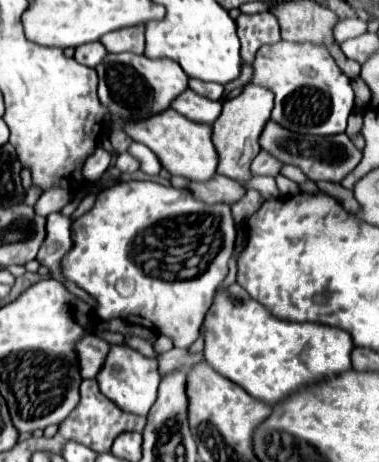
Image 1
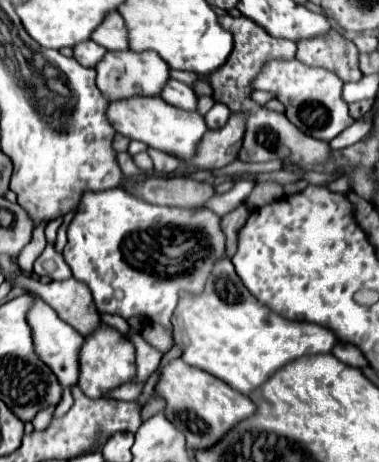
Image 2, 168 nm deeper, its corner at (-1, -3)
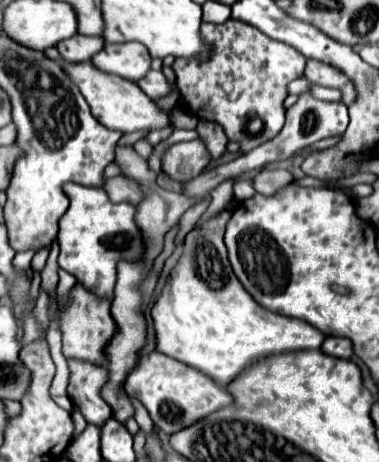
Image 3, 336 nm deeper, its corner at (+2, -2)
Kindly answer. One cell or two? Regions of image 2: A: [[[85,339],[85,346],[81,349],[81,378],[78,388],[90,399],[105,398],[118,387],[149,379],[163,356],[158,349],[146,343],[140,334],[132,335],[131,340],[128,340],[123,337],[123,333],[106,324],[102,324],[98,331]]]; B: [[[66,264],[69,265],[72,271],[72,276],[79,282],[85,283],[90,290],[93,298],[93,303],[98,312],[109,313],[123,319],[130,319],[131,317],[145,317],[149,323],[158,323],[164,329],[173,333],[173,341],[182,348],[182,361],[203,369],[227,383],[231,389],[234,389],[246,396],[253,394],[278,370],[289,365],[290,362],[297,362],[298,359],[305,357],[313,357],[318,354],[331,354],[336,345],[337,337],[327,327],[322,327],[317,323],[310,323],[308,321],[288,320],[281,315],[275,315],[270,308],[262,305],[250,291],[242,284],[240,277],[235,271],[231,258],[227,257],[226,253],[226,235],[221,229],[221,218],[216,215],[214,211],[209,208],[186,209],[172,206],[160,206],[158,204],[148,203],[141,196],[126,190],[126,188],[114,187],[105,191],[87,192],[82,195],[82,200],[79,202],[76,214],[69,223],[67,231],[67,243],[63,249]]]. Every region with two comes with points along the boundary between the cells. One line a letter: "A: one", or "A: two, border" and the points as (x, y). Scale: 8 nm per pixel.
A: two, border (131, 340), (136, 353), (135, 381)
B: two, border (226, 256), (214, 267), (201, 293), (183, 292), (180, 295), (172, 313), (172, 332)

